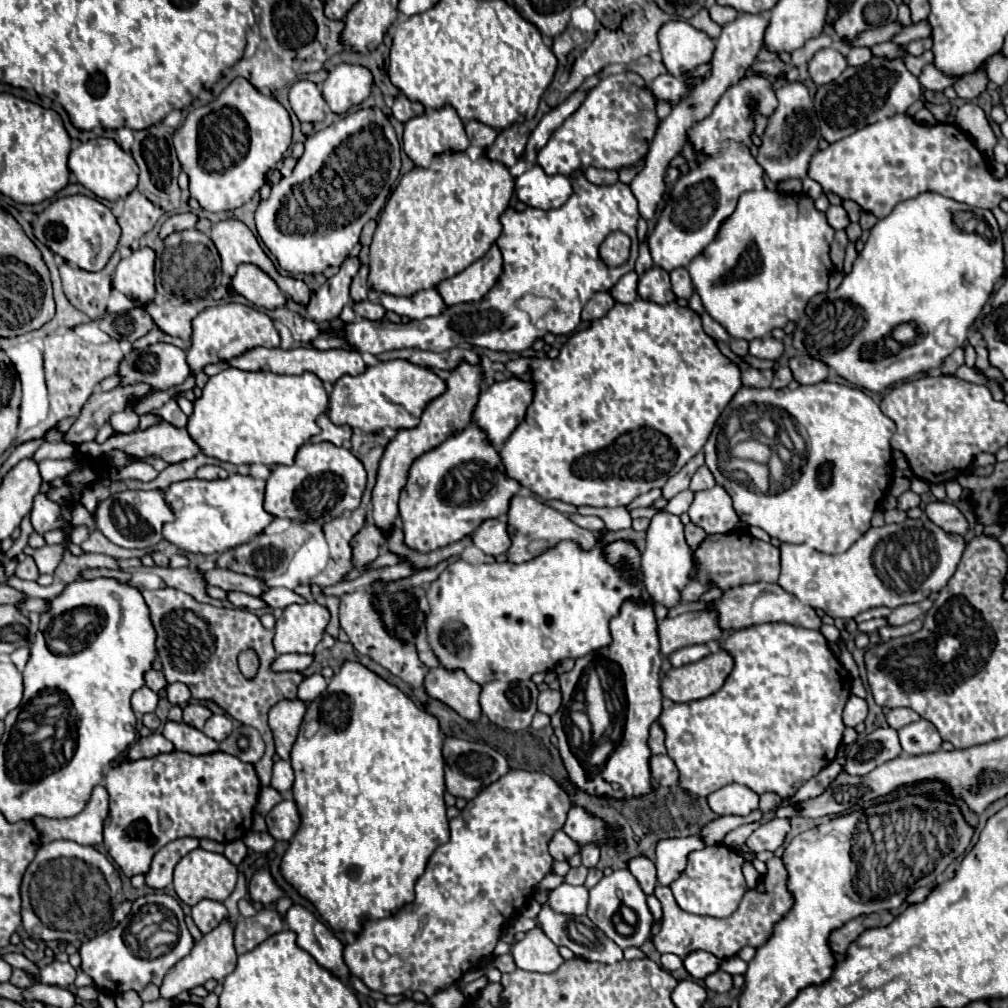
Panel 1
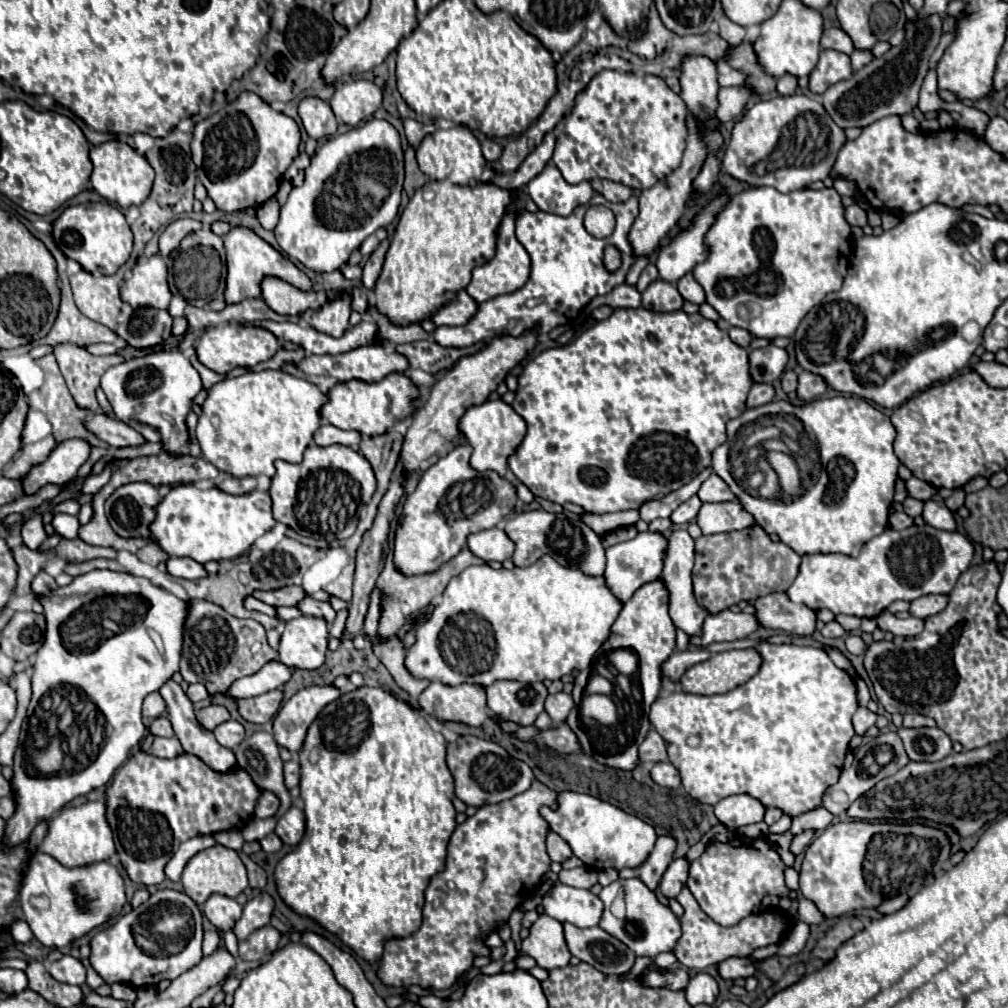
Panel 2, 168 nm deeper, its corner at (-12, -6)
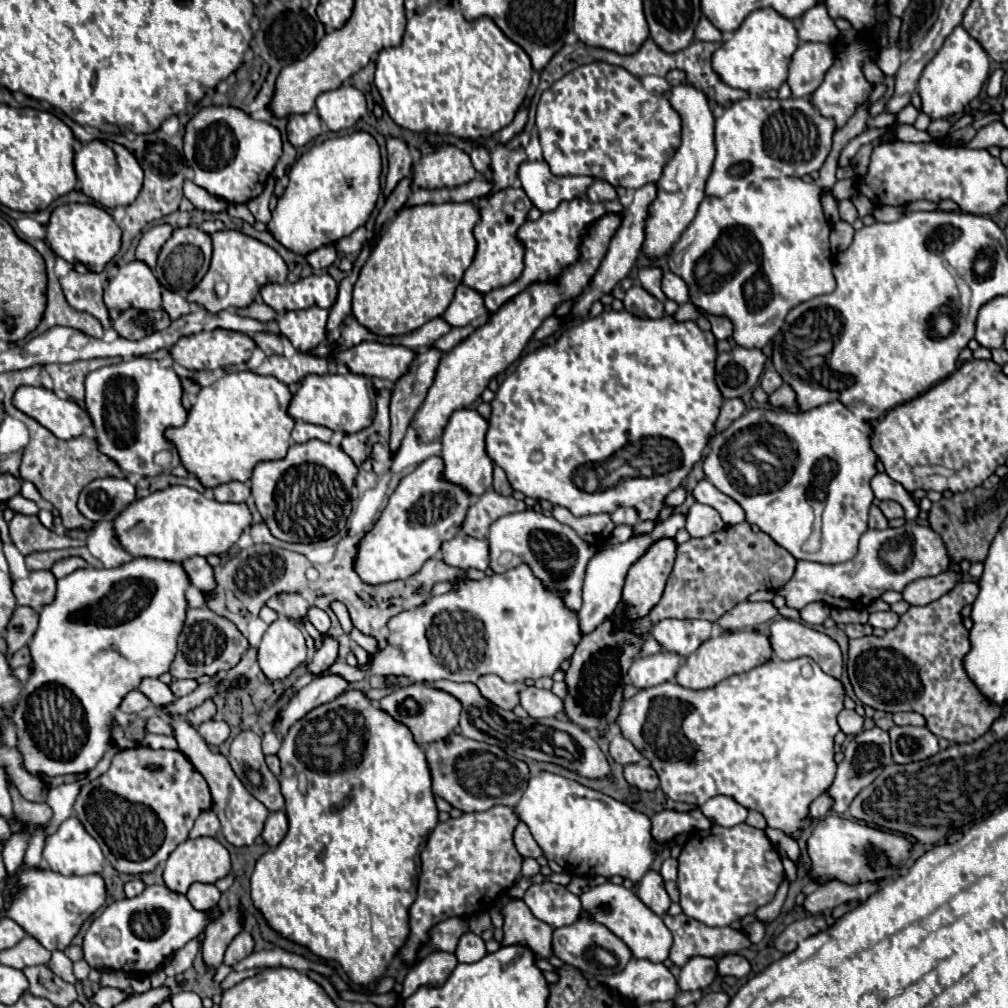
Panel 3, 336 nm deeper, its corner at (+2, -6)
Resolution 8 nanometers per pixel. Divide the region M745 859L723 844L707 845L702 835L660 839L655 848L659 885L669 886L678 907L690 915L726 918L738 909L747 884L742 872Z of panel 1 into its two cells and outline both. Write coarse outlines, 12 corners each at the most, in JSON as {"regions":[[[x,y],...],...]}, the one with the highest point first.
{"regions":[[[702,835],[660,839],[655,848],[659,885],[684,872]],[[723,844],[691,852],[669,885],[690,915],[726,918],[747,884]]]}

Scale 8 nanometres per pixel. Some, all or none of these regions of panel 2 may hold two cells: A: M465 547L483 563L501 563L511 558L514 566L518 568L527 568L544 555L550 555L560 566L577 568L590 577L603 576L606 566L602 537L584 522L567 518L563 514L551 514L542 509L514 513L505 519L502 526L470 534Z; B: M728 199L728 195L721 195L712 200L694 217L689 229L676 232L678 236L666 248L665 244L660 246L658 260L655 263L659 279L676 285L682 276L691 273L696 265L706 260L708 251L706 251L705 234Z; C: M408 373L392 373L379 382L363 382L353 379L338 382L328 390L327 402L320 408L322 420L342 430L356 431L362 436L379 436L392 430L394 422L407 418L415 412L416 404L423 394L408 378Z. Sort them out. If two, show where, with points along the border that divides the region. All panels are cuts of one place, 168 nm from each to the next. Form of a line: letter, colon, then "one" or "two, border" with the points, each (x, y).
A: two, border (502, 526), (503, 531), (514, 546), (511, 559)
B: one
C: one

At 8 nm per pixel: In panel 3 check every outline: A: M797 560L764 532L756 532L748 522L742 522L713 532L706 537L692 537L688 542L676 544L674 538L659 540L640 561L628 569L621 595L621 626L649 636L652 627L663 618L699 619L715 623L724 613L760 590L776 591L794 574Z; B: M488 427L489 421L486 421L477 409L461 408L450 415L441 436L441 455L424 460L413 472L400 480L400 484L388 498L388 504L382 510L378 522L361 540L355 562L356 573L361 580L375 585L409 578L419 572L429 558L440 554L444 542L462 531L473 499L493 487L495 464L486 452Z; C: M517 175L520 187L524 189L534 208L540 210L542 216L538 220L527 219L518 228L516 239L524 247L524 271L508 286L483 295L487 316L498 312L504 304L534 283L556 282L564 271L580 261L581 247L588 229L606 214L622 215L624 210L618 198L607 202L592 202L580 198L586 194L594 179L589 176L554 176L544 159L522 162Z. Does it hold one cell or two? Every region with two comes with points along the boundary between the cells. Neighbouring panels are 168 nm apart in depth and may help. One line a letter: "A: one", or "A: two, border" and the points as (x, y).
A: two, border (678, 544), (663, 592), (651, 612), (641, 620), (633, 623), (622, 620)
B: two, border (441, 455), (443, 475), (450, 481), (462, 485), (474, 497)
C: two, border (579, 198), (574, 197), (562, 201), (552, 211), (542, 213)

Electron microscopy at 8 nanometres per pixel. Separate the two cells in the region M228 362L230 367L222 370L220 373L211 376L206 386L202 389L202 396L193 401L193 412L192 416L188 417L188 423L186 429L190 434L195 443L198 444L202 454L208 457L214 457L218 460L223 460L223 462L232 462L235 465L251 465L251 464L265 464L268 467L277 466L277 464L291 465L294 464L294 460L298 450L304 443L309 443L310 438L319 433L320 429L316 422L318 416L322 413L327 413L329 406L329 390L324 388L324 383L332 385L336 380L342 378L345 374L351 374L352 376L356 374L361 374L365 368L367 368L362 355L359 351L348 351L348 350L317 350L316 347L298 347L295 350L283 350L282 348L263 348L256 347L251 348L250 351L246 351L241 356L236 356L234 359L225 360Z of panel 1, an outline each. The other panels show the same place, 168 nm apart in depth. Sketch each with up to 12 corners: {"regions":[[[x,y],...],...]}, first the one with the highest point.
{"regions":[[[251,348],[225,360],[243,372],[312,372],[332,385],[367,368],[359,351]],[[228,367],[185,427],[202,454],[294,464],[329,390]]]}

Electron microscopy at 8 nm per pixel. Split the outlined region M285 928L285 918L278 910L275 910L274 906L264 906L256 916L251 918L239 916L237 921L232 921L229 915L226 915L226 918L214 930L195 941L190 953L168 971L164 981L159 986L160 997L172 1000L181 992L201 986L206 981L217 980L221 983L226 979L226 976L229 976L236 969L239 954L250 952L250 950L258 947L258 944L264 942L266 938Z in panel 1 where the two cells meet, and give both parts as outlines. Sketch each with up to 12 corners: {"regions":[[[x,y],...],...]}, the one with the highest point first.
{"regions":[[[274,906],[235,921],[234,947],[245,954],[285,929]],[[229,915],[168,971],[160,997],[172,1000],[237,966]]]}

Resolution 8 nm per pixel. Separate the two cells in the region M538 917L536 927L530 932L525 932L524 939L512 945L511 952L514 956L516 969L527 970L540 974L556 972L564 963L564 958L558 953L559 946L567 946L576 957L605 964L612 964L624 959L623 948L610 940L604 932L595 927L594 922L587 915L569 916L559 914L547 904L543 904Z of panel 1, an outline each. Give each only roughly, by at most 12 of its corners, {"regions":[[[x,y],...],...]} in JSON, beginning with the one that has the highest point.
{"regions":[[[543,904],[535,921],[556,946],[605,964],[624,959],[587,915]],[[536,925],[512,945],[516,969],[550,974],[565,961]]]}

